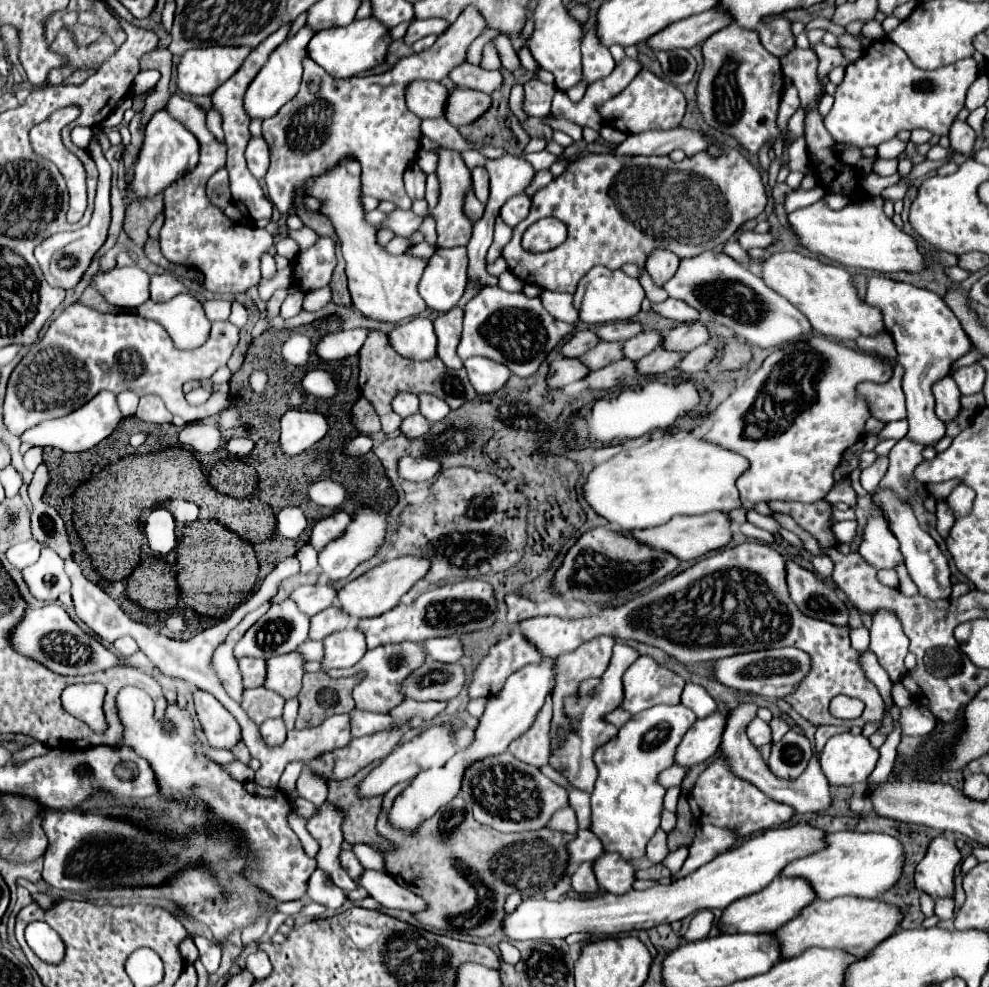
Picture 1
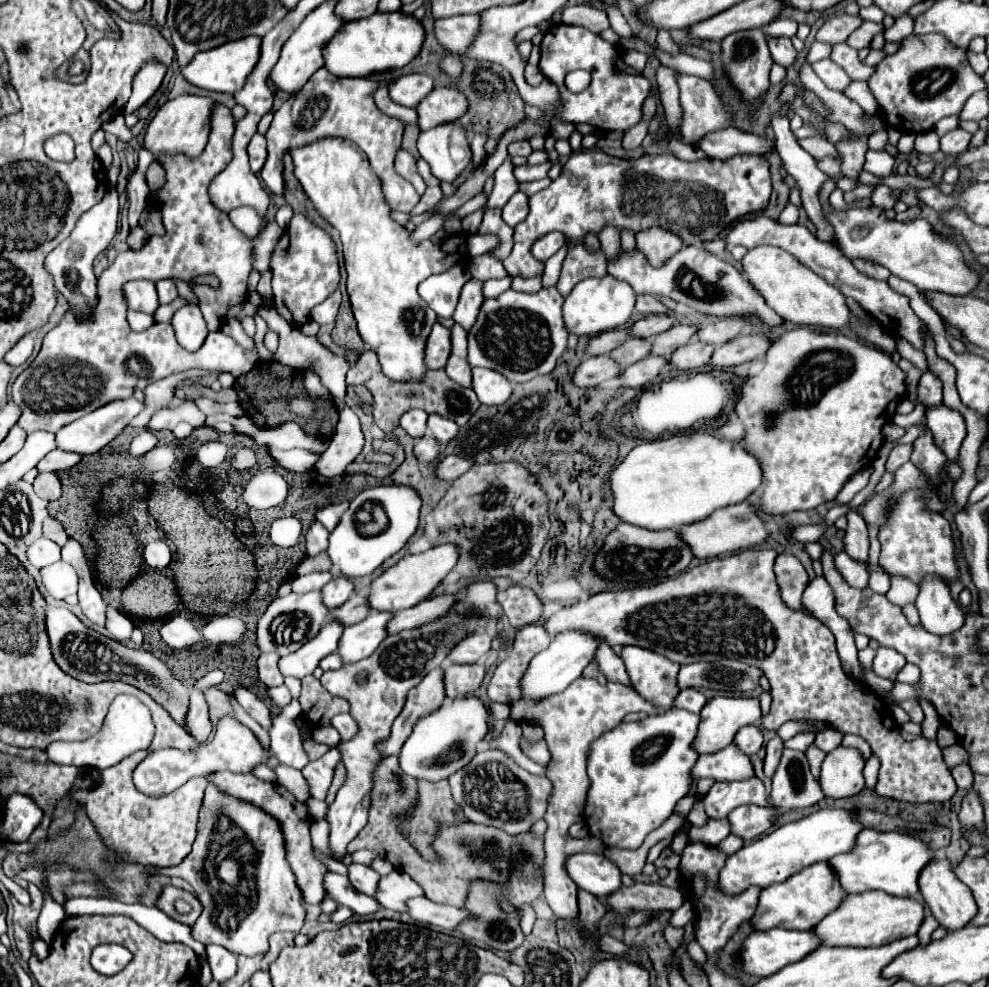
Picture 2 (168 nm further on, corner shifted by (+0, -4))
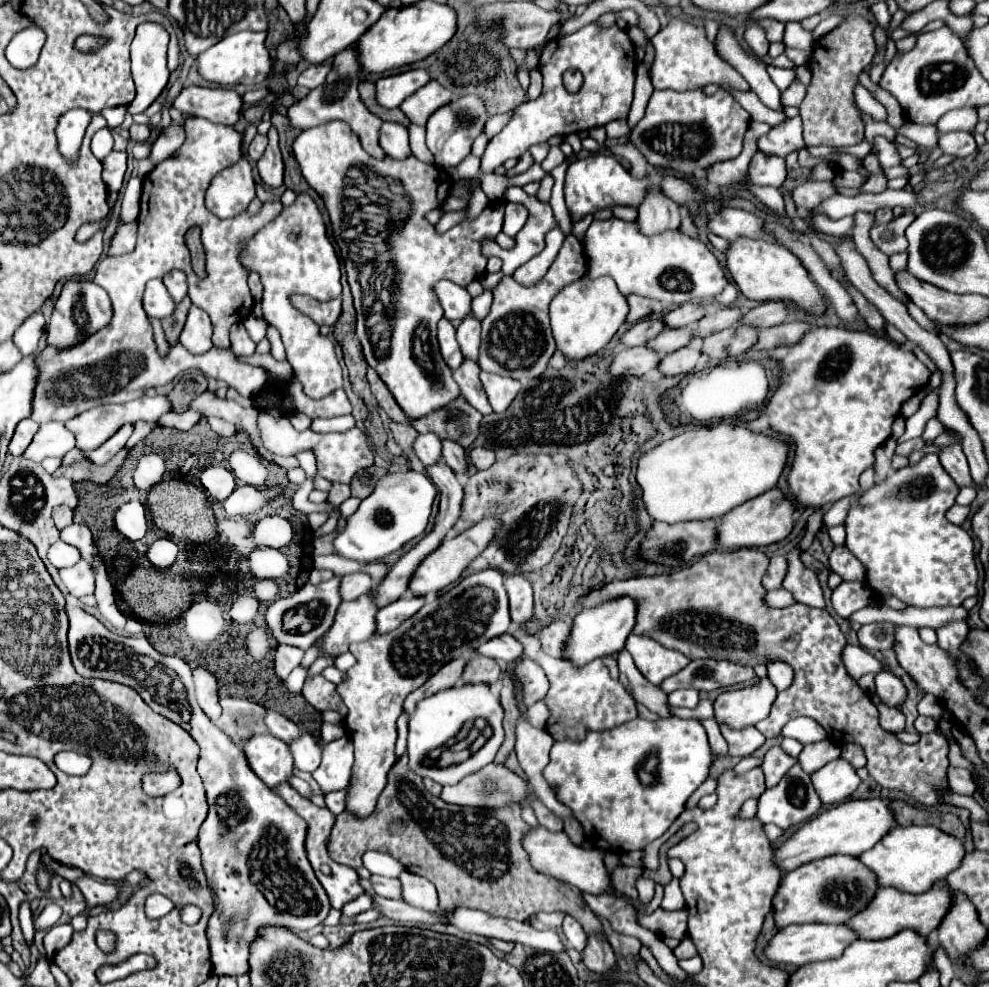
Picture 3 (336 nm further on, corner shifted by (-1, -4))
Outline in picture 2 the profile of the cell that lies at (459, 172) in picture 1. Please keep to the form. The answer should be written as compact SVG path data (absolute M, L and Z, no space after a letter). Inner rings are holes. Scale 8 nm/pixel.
M458 121L422 131L418 151L432 167L432 173L446 183L452 183L472 159L466 129Z

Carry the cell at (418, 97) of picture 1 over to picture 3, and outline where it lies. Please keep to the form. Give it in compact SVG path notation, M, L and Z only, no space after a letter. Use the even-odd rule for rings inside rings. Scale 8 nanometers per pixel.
M423 69L405 71L399 75L381 77L377 85L377 101L383 107L399 107L409 95L413 95L417 89L427 85L431 79Z

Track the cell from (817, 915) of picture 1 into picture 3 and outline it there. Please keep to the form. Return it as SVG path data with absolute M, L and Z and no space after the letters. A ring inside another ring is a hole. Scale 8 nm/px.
M879 887L875 897L871 899L871 905L867 905L867 909L863 909L863 913L857 913L855 917L851 917L851 921L845 921L845 925L849 929L853 929L859 939L867 939L867 941L889 939L903 929L913 929L919 935L927 937L933 929L937 929L937 925L941 923L941 919L945 917L945 913L949 909L949 905L951 905L951 893L947 893L947 889L933 887L921 895L911 895L911 893L903 893L899 889Z

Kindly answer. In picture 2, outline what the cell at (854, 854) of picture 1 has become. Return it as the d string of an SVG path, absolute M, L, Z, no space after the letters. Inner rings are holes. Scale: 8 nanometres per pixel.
M864 829L858 837L858 847L854 847L850 853L832 857L828 863L838 873L838 879L848 893L864 893L880 889L896 897L916 897L920 893L918 875L932 859L934 849L930 849L928 843L908 833L902 831L884 833L876 829Z

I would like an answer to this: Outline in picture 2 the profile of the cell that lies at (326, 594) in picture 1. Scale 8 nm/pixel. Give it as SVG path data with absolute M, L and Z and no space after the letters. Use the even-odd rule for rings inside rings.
M334 577L328 585L324 585L322 589L322 595L324 595L324 601L326 601L326 607L330 611L338 609L342 603L348 601L348 597L354 593L354 583L352 579L348 577Z

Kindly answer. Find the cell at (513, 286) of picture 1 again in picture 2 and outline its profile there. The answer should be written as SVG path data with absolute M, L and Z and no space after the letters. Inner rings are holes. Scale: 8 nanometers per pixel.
M510 277L506 279L490 279L482 283L482 297L490 299L490 297L498 297L502 291L506 291L510 287Z

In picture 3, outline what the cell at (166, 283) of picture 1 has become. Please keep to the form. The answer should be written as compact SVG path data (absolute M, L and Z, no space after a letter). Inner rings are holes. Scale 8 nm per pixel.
M171 271L163 277L163 283L175 303L179 303L187 295L187 283L185 283L185 273L183 271Z

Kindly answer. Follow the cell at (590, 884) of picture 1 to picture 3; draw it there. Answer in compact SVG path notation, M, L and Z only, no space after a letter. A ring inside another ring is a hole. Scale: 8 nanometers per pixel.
M589 935L587 945L583 949L583 963L591 971L609 971L615 967L615 953L609 945L609 941L601 935Z

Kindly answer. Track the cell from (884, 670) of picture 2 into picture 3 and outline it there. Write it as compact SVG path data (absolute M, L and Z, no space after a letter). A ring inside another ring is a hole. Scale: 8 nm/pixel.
M879 671L875 675L875 691L889 707L899 707L905 699L905 687L891 671Z

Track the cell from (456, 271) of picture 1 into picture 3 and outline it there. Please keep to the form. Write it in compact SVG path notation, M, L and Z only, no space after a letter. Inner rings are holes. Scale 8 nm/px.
M437 281L433 285L433 293L445 313L445 319L455 321L463 319L471 309L471 295L465 287L455 285L453 281Z

